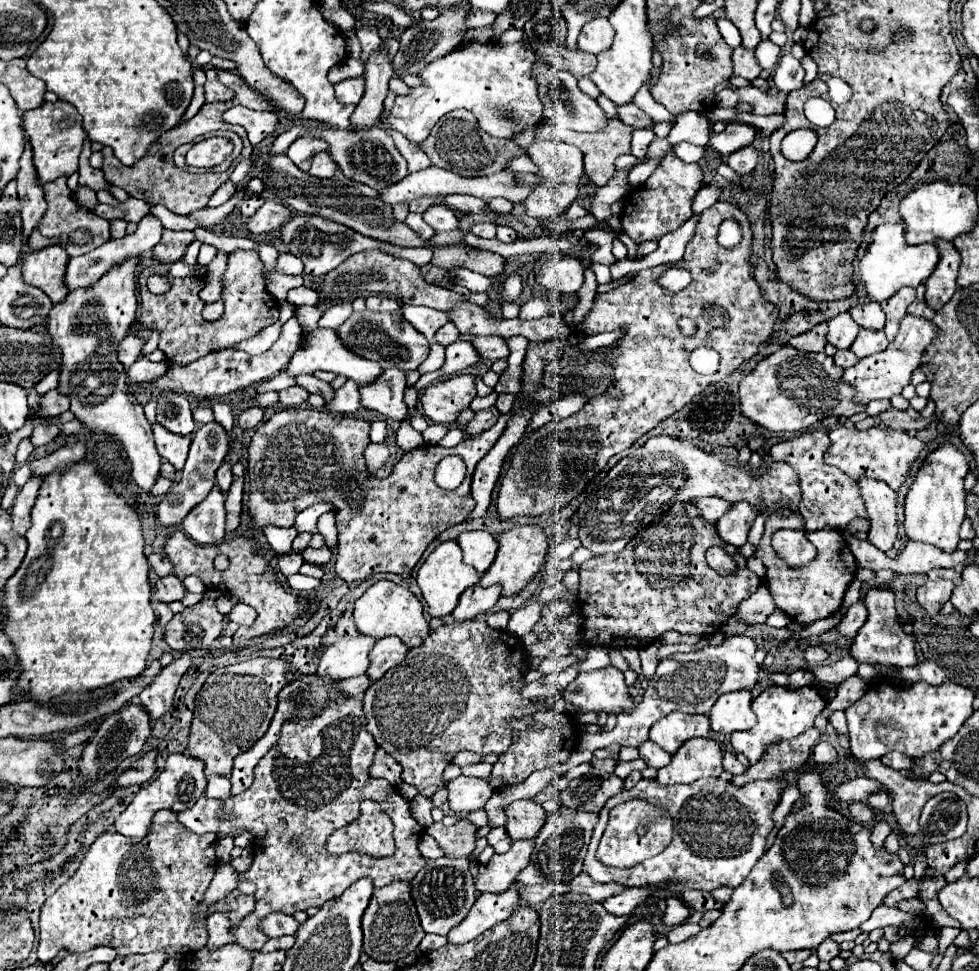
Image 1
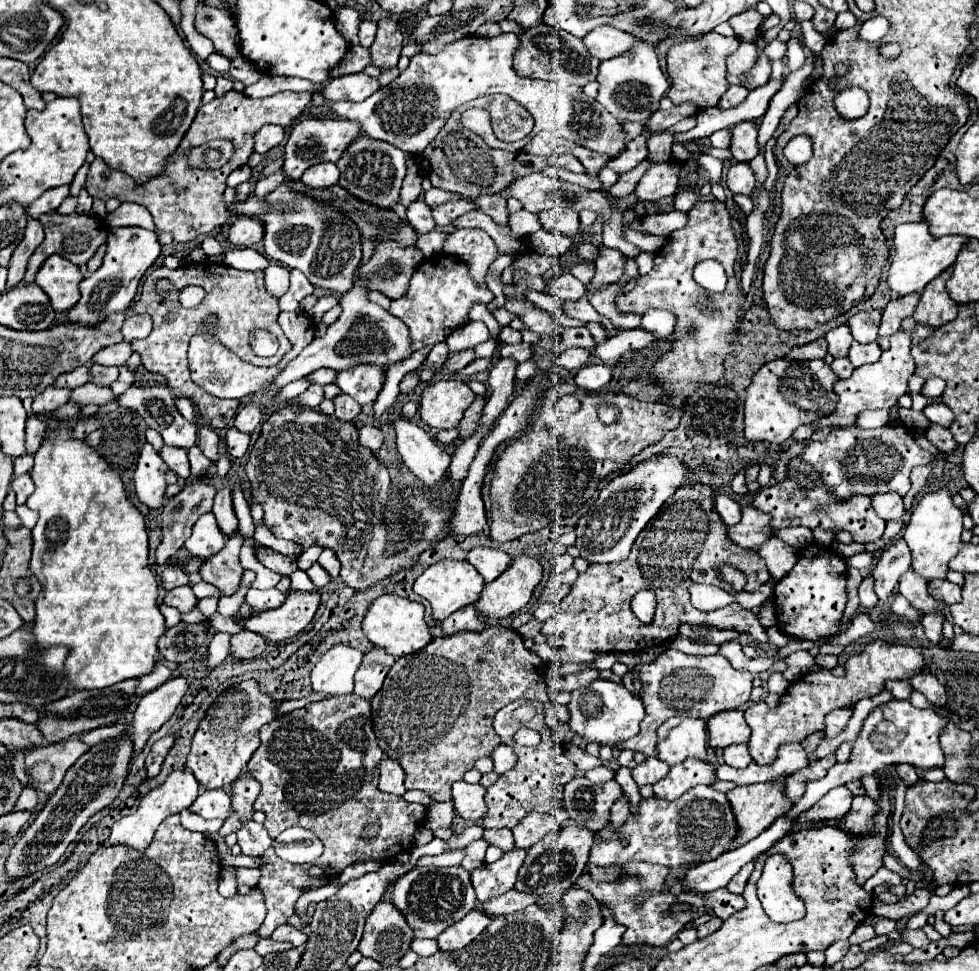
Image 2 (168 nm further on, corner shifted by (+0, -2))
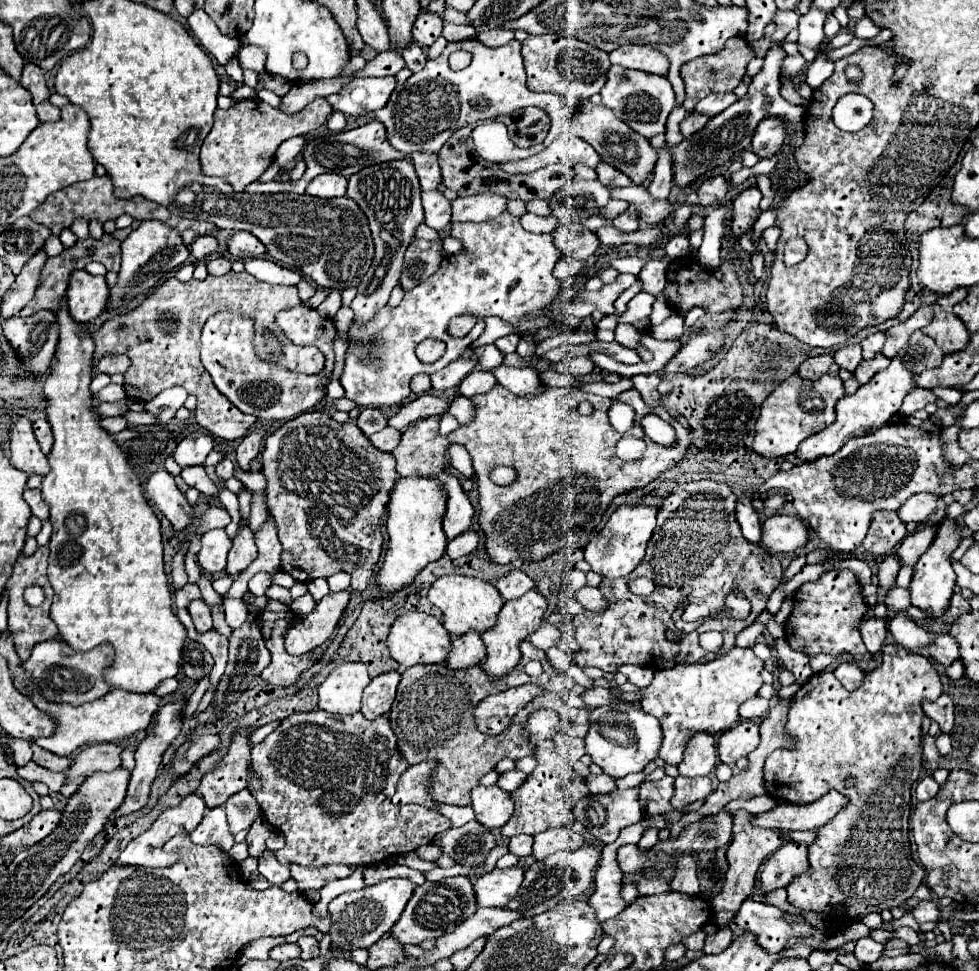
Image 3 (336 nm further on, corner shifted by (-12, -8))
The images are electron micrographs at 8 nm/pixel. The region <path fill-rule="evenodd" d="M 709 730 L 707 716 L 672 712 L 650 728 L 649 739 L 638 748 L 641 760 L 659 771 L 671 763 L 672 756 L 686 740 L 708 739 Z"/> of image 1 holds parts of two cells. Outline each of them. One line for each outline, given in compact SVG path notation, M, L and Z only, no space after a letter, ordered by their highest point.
M675 711L653 724L648 740L652 740L672 757L686 740L708 739L709 730L711 726L707 716Z
M646 740L638 748L641 760L644 760L645 764L651 768L656 768L657 771L671 763L672 757L668 752L665 752L663 748L658 747L652 740Z

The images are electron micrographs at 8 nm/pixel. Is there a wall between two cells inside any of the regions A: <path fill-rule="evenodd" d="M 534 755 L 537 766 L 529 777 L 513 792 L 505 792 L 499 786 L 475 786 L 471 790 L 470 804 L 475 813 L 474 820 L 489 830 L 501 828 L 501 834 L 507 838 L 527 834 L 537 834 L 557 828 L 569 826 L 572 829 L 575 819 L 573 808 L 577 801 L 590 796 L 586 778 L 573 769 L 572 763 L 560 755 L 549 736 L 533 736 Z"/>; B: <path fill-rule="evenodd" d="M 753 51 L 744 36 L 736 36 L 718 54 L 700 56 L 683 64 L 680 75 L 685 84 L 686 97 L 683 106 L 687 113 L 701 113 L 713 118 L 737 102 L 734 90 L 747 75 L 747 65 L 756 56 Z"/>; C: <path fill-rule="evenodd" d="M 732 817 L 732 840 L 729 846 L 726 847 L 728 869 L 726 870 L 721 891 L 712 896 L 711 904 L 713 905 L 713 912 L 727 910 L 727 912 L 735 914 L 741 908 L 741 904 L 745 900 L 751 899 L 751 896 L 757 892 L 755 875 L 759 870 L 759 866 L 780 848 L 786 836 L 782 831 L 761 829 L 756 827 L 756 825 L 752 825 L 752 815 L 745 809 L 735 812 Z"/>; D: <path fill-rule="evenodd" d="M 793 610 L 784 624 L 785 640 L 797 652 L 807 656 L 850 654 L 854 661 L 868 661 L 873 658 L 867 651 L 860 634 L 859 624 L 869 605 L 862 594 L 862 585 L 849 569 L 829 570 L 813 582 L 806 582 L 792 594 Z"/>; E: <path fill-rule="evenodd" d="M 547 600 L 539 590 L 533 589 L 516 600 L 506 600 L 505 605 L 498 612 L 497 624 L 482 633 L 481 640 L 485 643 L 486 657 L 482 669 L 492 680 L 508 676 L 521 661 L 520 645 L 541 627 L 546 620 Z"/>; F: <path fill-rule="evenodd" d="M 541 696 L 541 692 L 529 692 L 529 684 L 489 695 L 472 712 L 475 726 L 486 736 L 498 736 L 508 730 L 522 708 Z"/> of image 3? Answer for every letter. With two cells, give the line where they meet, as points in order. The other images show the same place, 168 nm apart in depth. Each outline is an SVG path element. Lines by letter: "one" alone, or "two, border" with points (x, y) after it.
A: two, border (510, 793), (513, 810), (507, 821), (500, 827)
B: two, border (733, 91), (712, 91), (695, 105), (694, 112)
C: one
D: one
E: one
F: one

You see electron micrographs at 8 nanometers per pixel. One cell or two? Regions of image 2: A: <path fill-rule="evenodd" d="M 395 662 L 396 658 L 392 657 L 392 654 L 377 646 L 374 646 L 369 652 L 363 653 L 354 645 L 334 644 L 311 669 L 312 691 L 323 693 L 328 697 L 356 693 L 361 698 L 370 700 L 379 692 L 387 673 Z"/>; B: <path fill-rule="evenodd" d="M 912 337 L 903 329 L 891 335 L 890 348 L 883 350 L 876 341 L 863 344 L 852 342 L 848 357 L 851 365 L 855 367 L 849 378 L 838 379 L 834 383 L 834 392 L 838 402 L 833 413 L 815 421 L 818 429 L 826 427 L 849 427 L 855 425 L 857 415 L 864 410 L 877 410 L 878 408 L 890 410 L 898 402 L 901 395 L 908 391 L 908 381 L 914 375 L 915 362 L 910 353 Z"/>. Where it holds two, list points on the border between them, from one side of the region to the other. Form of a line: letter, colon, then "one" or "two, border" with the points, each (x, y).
A: two, border (364, 653), (354, 673), (354, 692)
B: two, border (883, 350), (872, 363), (864, 363), (855, 368)

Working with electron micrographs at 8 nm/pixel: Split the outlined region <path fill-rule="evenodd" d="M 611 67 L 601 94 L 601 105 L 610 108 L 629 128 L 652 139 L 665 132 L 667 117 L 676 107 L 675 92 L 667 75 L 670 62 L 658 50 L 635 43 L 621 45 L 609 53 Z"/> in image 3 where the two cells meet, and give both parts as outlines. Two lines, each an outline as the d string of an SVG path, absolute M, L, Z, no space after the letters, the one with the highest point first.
M635 43L617 47L609 53L609 57L611 65L642 70L656 76L667 77L670 68L670 62L665 54L650 46Z
M611 65L601 94L601 105L610 108L629 128L644 138L652 139L665 132L667 117L676 107L675 92L669 79L642 70Z

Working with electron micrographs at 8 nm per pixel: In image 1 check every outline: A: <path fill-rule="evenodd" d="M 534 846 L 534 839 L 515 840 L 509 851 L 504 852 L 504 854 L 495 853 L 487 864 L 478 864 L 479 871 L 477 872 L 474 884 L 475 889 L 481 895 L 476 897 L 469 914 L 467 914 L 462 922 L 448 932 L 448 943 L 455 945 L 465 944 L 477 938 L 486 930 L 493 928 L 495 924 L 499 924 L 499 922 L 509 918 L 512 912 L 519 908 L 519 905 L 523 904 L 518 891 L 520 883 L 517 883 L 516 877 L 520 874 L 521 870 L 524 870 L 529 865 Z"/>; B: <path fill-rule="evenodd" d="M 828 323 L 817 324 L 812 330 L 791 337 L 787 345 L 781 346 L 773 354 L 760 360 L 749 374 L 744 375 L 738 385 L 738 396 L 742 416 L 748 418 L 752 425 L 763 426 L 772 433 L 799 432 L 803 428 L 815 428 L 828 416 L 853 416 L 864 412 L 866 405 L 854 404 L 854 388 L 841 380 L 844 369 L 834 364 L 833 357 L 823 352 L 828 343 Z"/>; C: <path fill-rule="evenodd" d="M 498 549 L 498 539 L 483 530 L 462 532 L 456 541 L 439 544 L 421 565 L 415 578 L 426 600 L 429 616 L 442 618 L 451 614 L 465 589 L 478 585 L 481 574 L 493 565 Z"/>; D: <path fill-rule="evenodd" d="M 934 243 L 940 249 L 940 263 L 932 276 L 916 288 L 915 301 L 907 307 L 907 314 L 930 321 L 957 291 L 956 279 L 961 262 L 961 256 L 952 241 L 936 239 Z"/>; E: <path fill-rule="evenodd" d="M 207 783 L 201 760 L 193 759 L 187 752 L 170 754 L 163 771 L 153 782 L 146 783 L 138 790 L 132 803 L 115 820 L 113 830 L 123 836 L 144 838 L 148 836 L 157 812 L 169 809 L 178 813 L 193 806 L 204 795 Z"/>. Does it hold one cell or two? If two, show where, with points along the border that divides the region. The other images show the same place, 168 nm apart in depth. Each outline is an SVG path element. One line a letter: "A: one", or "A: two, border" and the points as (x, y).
A: two, border (516, 881), (498, 894), (481, 894)
B: two, border (787, 345), (805, 352), (822, 352)
C: two, border (456, 540), (461, 550), (462, 559), (480, 574)
D: two, border (924, 283), (923, 299), (935, 312)
E: one

